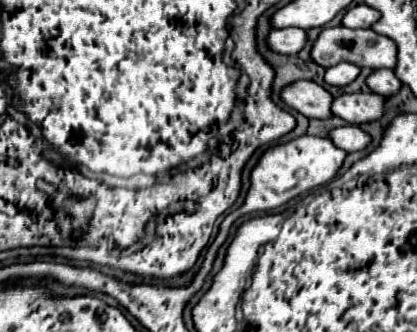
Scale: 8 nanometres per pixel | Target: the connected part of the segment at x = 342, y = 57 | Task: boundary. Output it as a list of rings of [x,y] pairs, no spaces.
[[[326,27],[320,31],[318,39],[312,43],[310,57],[324,69],[336,65],[336,63],[354,63],[356,67],[368,67],[368,69],[394,69],[396,65],[396,45],[384,37],[374,33],[372,29],[348,29],[348,27]]]

